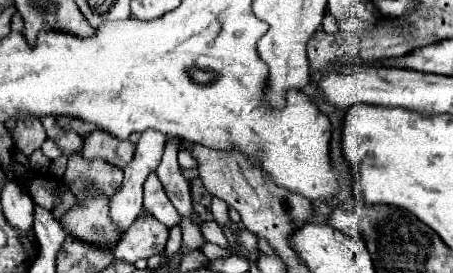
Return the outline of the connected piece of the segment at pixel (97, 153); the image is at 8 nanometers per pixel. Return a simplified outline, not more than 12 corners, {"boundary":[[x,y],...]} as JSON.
{"boundary":[[105,131],[85,137],[85,159],[101,159],[119,169],[133,161],[133,143]]}

